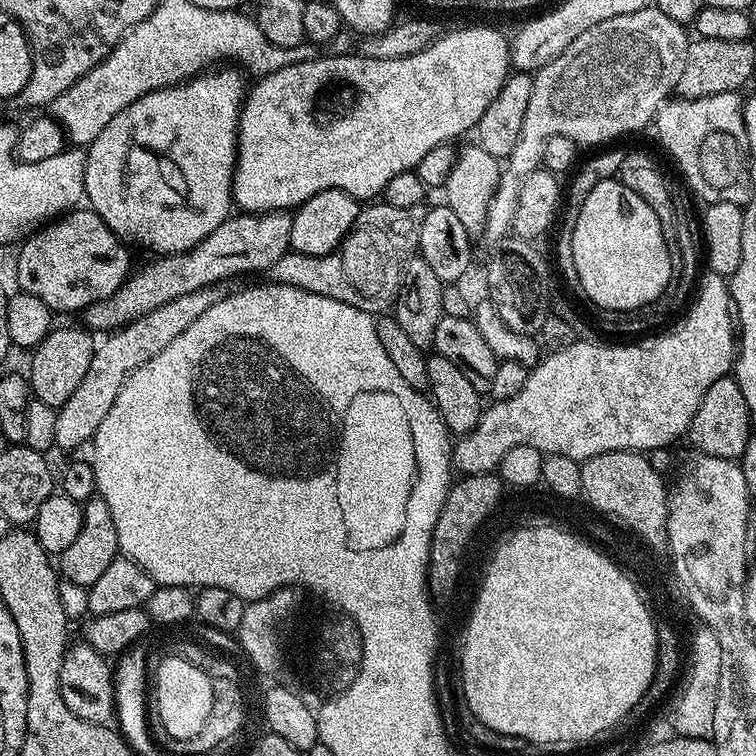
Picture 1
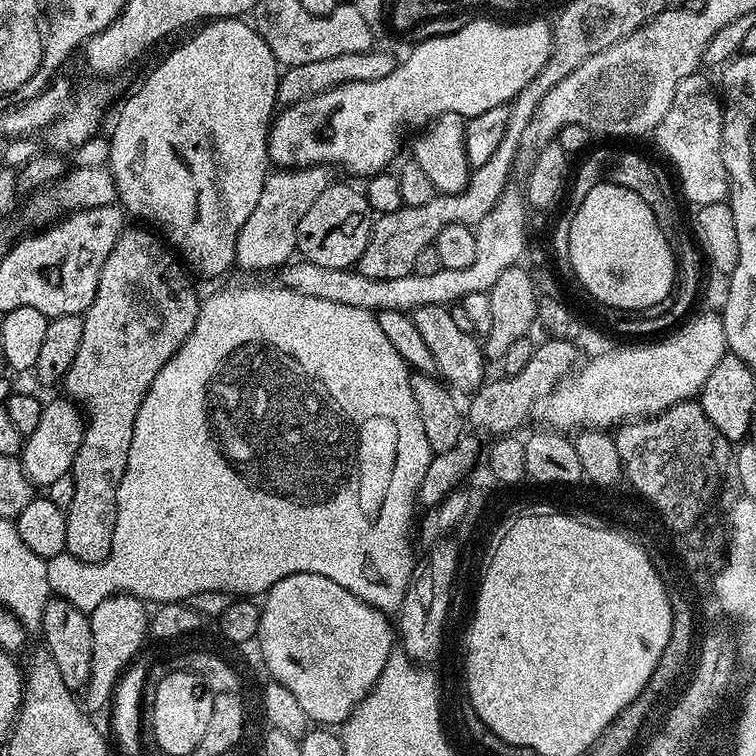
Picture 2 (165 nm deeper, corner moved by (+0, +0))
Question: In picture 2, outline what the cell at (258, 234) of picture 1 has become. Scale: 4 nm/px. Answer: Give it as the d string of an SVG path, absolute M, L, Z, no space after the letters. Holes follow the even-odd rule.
M322 164L273 171L262 186L258 206L254 206L250 218L246 218L246 226L242 226L238 234L235 267L248 272L264 272L267 268L279 270L289 263L297 255L298 222L302 222L306 210L314 206L318 194L334 183L332 172L331 167Z

